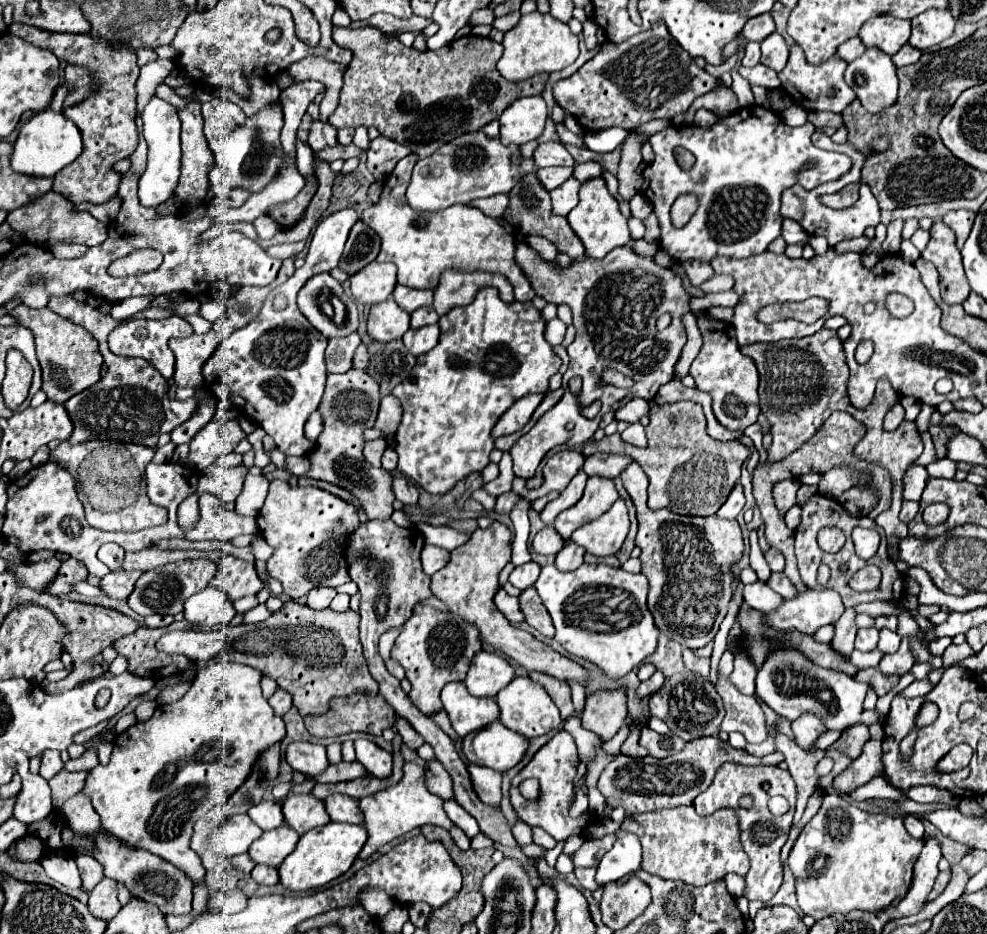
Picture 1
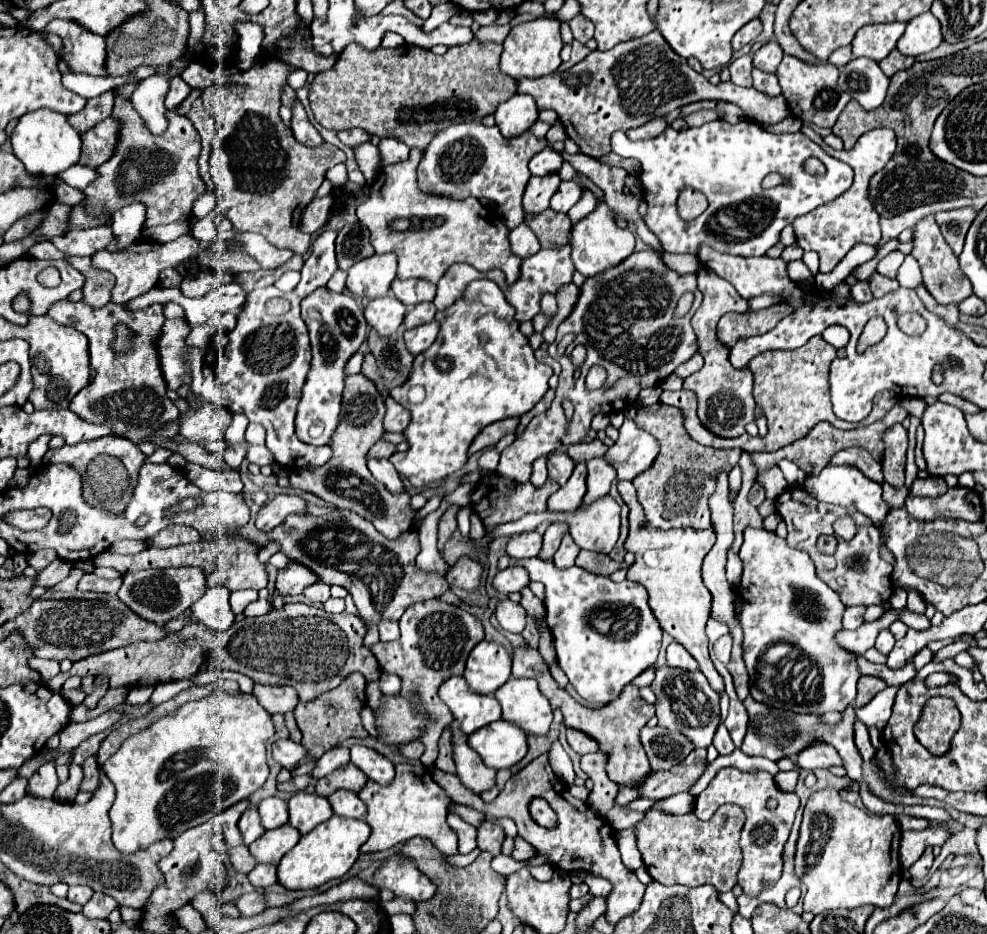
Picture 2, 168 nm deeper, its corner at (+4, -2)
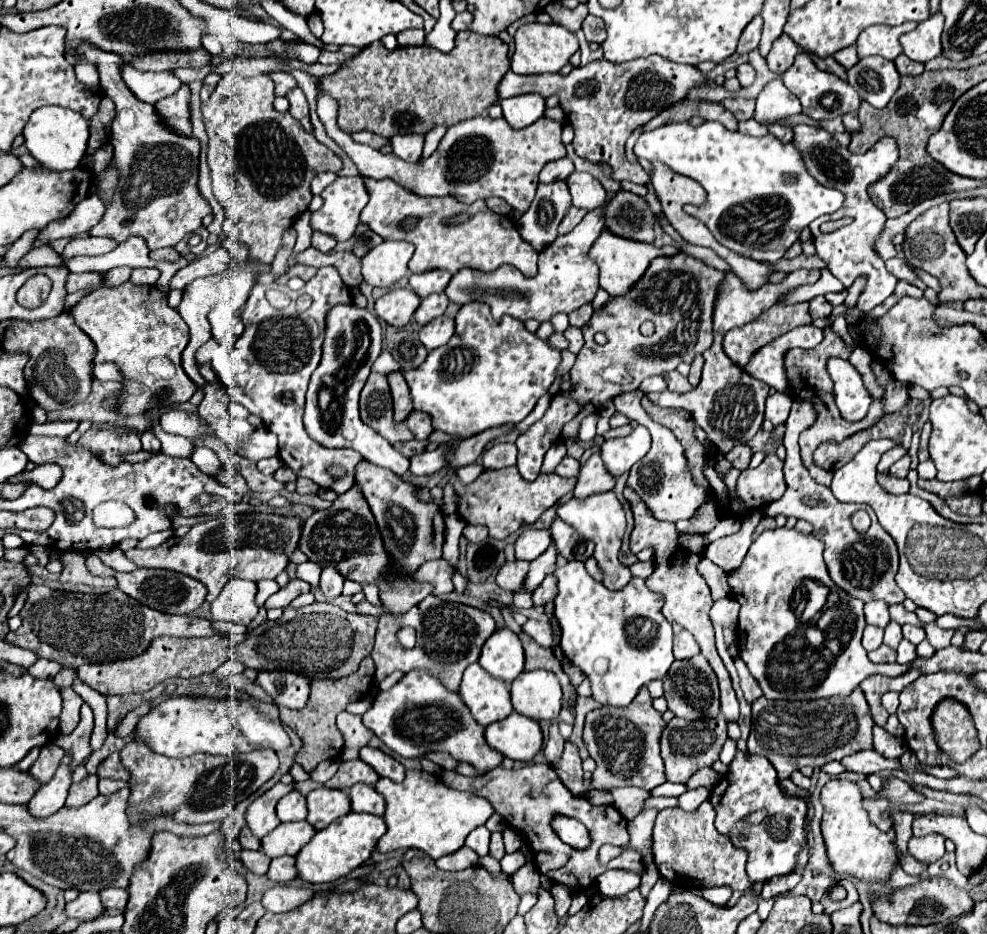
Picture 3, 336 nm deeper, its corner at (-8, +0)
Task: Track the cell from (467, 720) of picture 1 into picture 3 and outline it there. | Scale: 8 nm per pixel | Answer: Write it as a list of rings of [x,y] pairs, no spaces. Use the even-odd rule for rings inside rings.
[[[473,663],[465,669],[459,695],[475,721],[483,727],[513,713],[507,683],[487,675],[479,663]]]

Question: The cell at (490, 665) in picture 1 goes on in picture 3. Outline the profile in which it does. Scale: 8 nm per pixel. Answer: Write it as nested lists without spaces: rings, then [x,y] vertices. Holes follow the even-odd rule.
[[[511,629],[495,631],[485,641],[479,663],[491,677],[511,683],[523,671],[525,665],[521,639]]]

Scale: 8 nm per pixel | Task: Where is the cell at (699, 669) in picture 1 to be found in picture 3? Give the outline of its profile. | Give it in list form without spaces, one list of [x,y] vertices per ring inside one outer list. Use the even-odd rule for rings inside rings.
[[[681,631],[673,639],[673,655],[675,659],[689,659],[699,653],[699,645],[689,631]]]

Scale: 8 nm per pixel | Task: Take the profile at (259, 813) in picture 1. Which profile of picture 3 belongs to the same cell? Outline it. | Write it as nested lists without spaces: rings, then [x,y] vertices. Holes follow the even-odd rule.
[[[291,791],[277,803],[277,817],[281,821],[301,821],[307,817],[305,797],[299,791]]]

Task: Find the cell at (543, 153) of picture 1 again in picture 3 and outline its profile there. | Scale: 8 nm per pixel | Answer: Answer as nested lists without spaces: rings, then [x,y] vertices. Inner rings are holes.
[[[563,157],[563,159],[557,159],[557,161],[549,161],[543,167],[539,179],[541,179],[541,183],[551,183],[551,181],[557,181],[557,179],[567,179],[571,173],[573,173],[573,163],[571,163],[571,159]]]

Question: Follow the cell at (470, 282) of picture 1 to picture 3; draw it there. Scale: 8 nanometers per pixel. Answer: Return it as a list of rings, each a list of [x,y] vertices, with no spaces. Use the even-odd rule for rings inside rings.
[[[603,207],[587,211],[587,215],[571,233],[557,237],[553,245],[549,245],[539,255],[539,273],[531,279],[523,277],[523,273],[519,269],[513,269],[513,265],[501,265],[491,273],[481,273],[477,269],[461,269],[449,281],[445,295],[449,297],[449,301],[457,305],[465,305],[469,301],[489,303],[497,317],[507,313],[519,321],[535,319],[543,323],[549,321],[559,311],[571,313],[573,309],[589,303],[599,289],[599,269],[597,263],[593,263],[587,257],[587,251],[605,225],[603,217],[605,217]]]

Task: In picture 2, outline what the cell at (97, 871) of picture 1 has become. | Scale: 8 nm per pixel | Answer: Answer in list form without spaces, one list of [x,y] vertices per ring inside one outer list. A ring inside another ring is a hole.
[[[69,887],[69,893],[67,893],[67,899],[73,901],[73,903],[79,903],[79,905],[85,905],[89,899],[91,899],[93,891],[89,891],[89,887]]]

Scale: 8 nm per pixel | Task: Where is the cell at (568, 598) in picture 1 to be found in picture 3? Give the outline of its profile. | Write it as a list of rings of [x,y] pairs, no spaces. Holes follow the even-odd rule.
[[[569,561],[567,565],[557,567],[553,577],[557,579],[559,587],[559,593],[555,597],[555,617],[561,625],[561,649],[565,657],[587,675],[587,679],[591,681],[593,699],[597,703],[625,707],[633,701],[643,685],[647,685],[651,679],[665,677],[675,659],[671,651],[673,631],[671,623],[661,613],[663,599],[657,593],[649,591],[643,579],[633,577],[623,589],[611,591],[603,583],[595,581],[585,571],[585,563],[581,561]]]

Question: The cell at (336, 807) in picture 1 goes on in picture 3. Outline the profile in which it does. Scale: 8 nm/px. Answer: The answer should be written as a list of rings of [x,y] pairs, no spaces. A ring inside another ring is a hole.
[[[357,783],[349,789],[351,797],[351,811],[355,813],[371,813],[371,815],[383,815],[385,811],[385,801],[383,797],[365,783]]]

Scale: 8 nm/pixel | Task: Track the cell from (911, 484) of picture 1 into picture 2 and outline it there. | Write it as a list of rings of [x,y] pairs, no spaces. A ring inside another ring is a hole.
[[[927,477],[927,479],[915,479],[911,487],[911,495],[919,497],[937,497],[947,491],[947,485],[943,477]]]

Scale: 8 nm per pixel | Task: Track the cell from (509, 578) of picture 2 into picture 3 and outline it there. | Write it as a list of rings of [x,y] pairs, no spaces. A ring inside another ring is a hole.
[[[515,561],[515,563],[505,563],[499,573],[497,573],[497,585],[507,591],[521,591],[525,587],[525,577],[529,571],[527,561]]]

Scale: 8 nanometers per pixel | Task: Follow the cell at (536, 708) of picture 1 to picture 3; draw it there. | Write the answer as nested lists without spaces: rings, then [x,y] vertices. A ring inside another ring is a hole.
[[[523,671],[511,683],[511,699],[517,713],[535,721],[553,721],[561,711],[561,685],[549,671]]]

